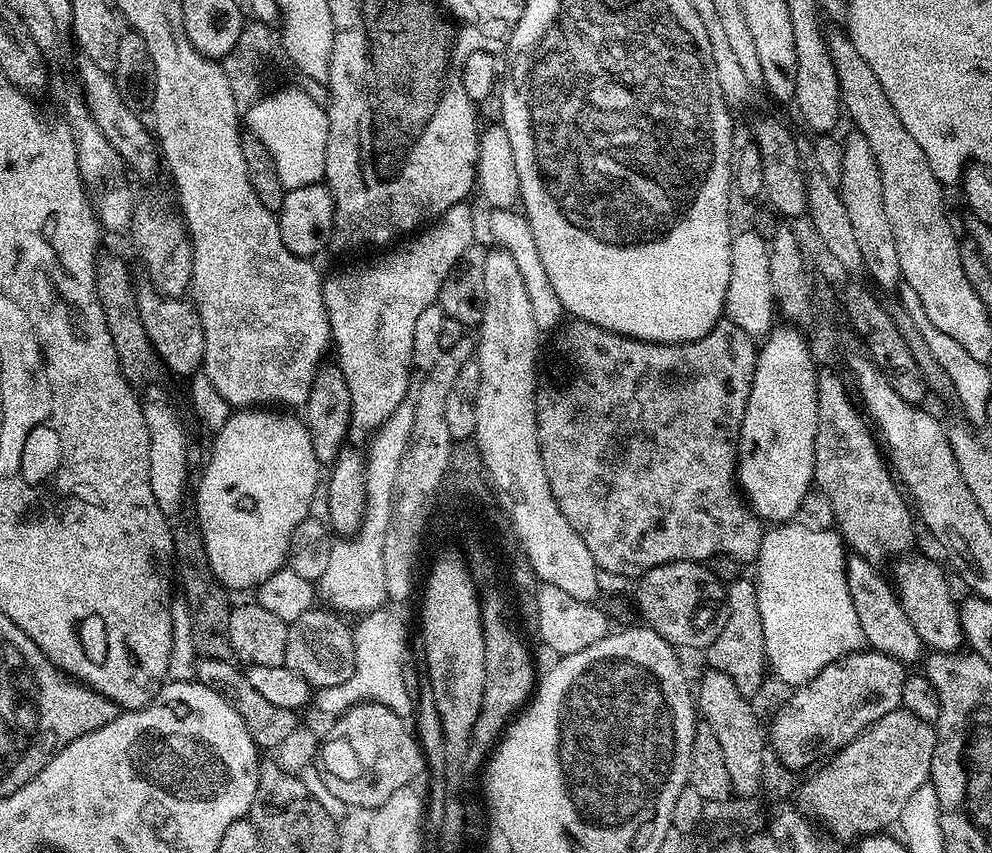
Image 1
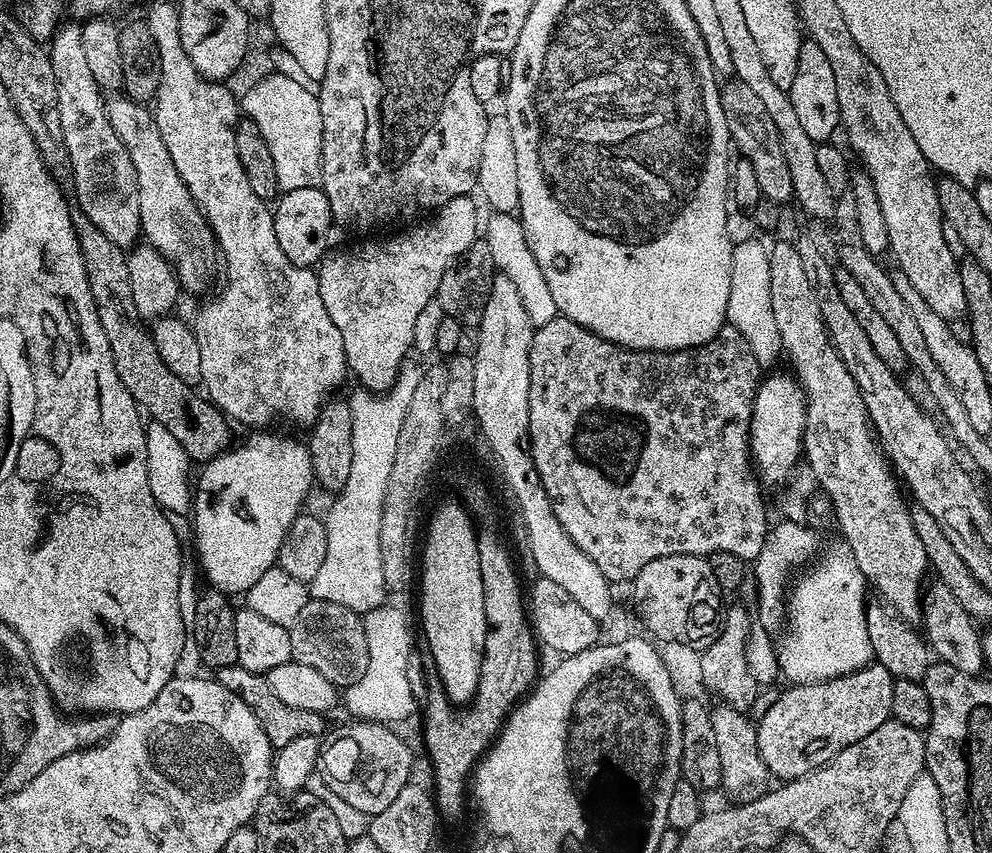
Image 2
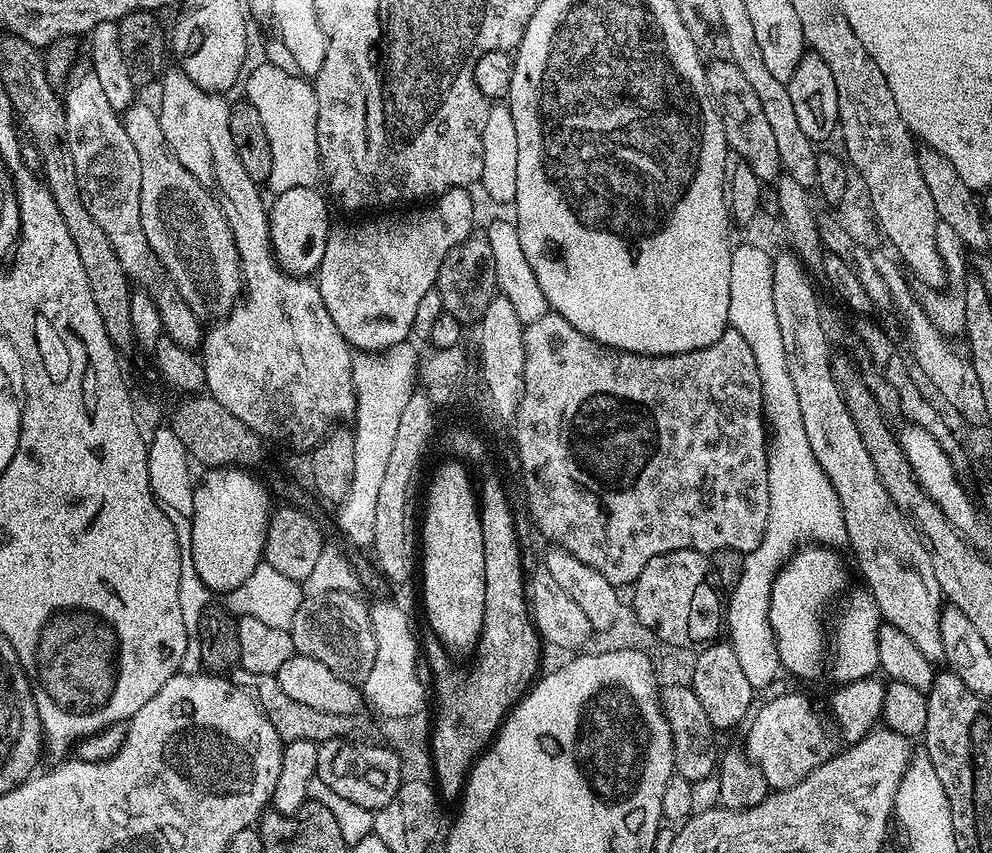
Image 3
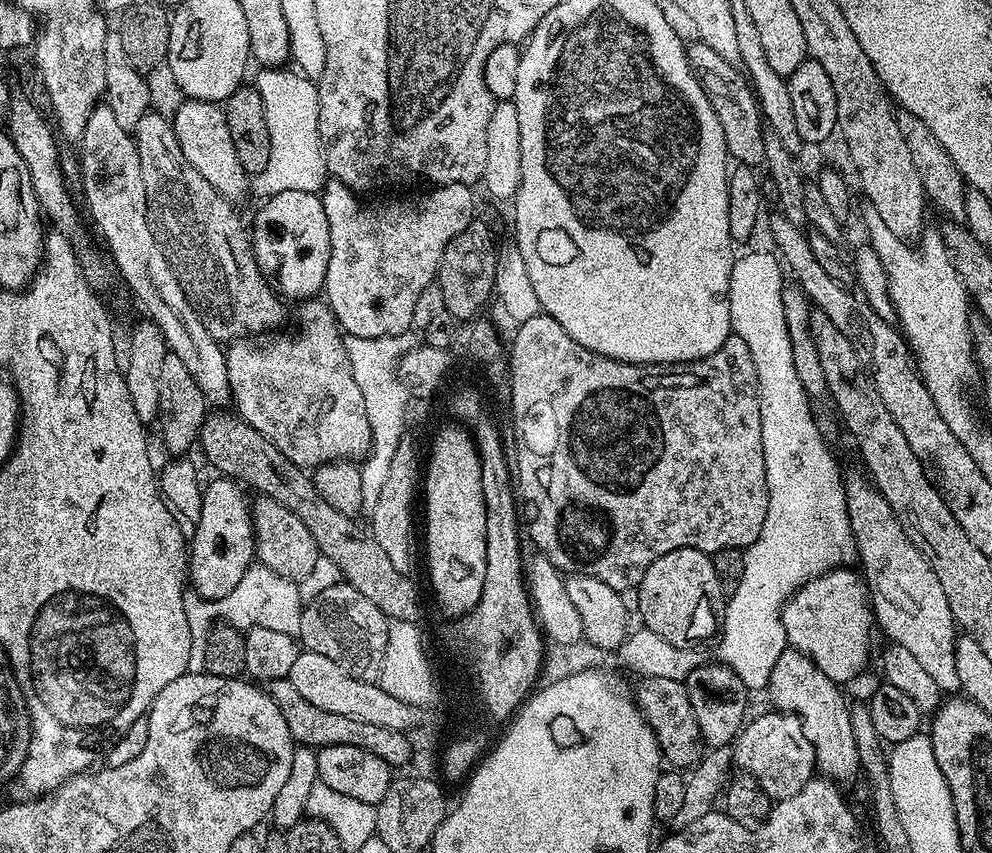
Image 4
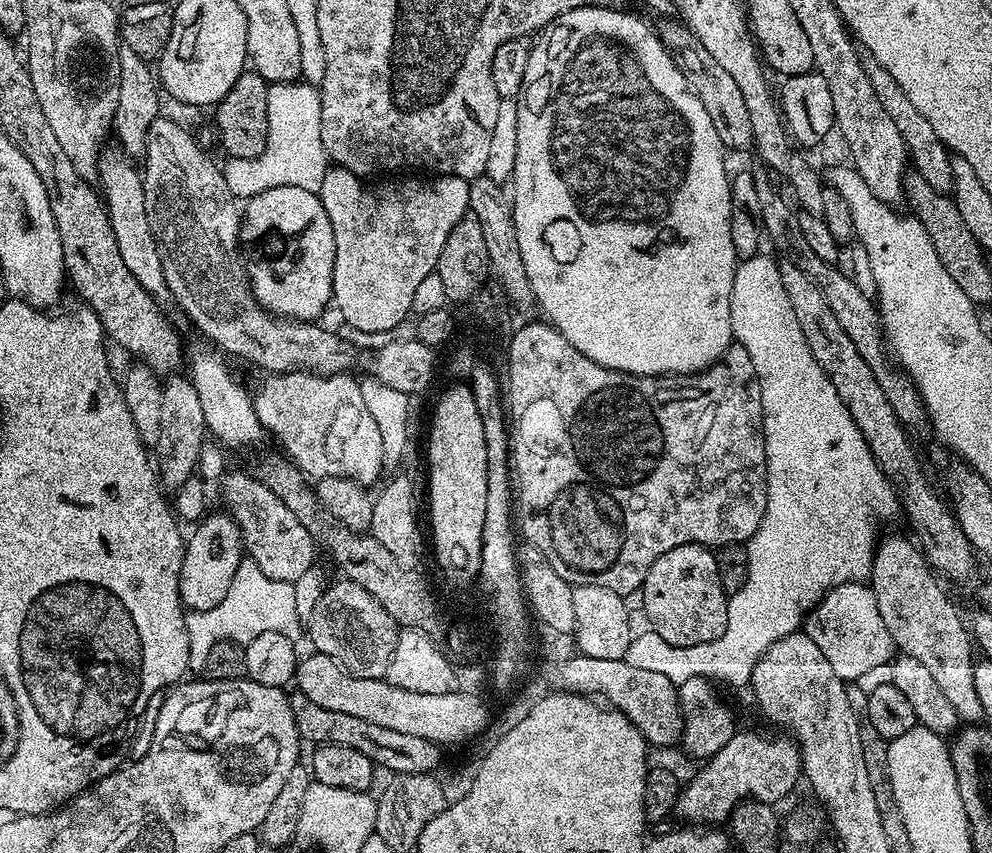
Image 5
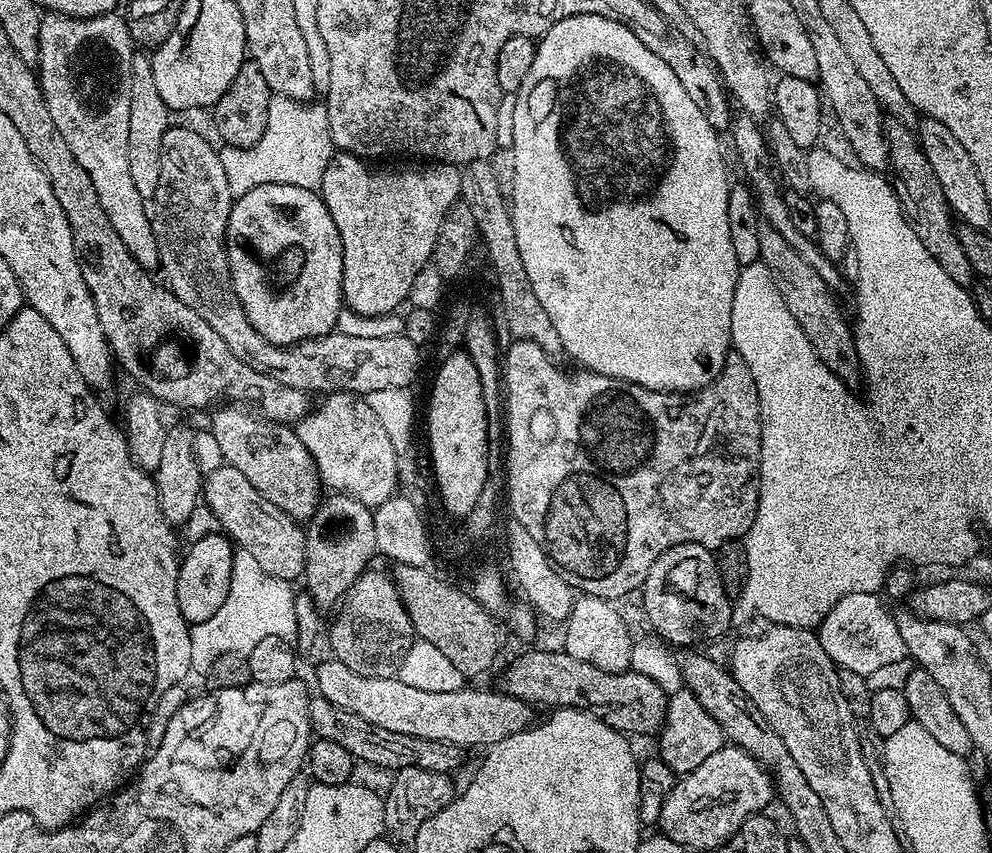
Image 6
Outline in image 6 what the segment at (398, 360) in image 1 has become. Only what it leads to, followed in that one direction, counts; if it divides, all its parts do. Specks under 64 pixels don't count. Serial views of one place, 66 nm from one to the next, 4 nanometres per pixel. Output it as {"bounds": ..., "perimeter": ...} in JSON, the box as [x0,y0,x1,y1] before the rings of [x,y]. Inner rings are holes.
{"bounds":[318,151,461,316],"perimeter":[[[337,151],[322,174],[318,189],[342,238],[344,304],[360,316],[384,316],[407,301],[414,278],[433,259],[446,214],[461,199],[461,169],[455,164],[428,162],[425,168],[371,168],[367,159]]]}

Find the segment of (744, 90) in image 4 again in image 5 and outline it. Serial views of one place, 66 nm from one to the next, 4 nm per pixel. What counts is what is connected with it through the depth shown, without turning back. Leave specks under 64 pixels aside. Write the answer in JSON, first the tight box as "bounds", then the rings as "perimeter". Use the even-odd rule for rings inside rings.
{"bounds":[655,18,753,149],"perimeter":[[[664,18],[659,22],[661,24],[657,23],[655,29],[660,41],[666,46],[666,50],[672,53],[678,70],[682,70],[686,82],[698,102],[702,102],[706,114],[710,114],[710,122],[714,122],[714,130],[718,130],[718,138],[724,143],[725,149],[750,148],[753,145],[750,114],[746,111],[746,98],[742,98],[742,90],[738,90],[734,78],[730,78],[730,73],[710,55],[710,50],[706,50],[706,46],[698,42],[687,24],[672,18]]]}

